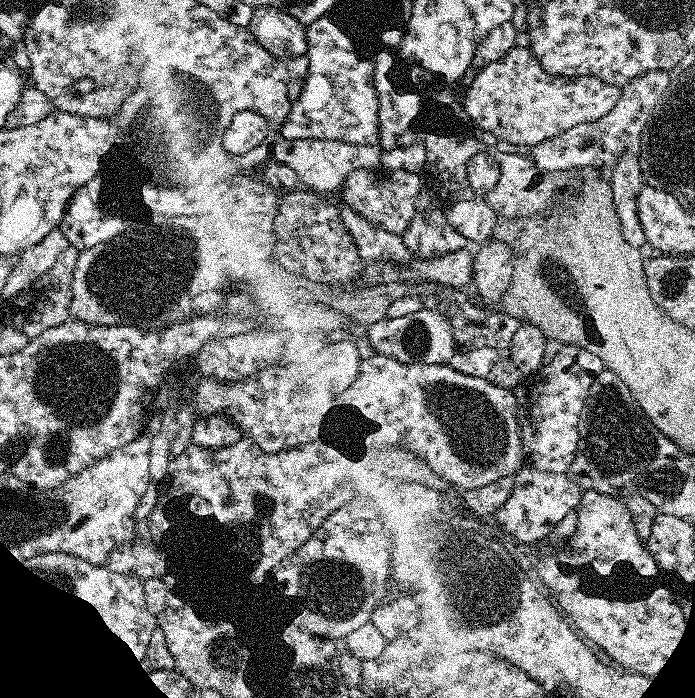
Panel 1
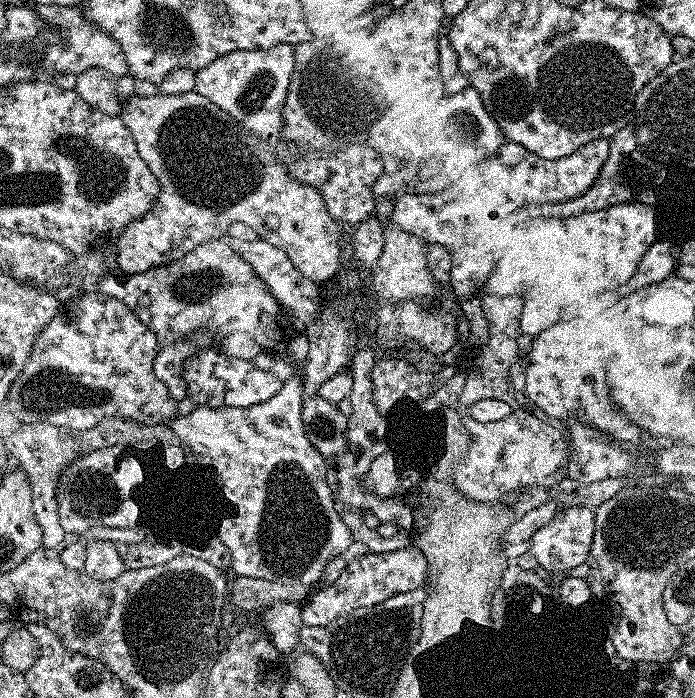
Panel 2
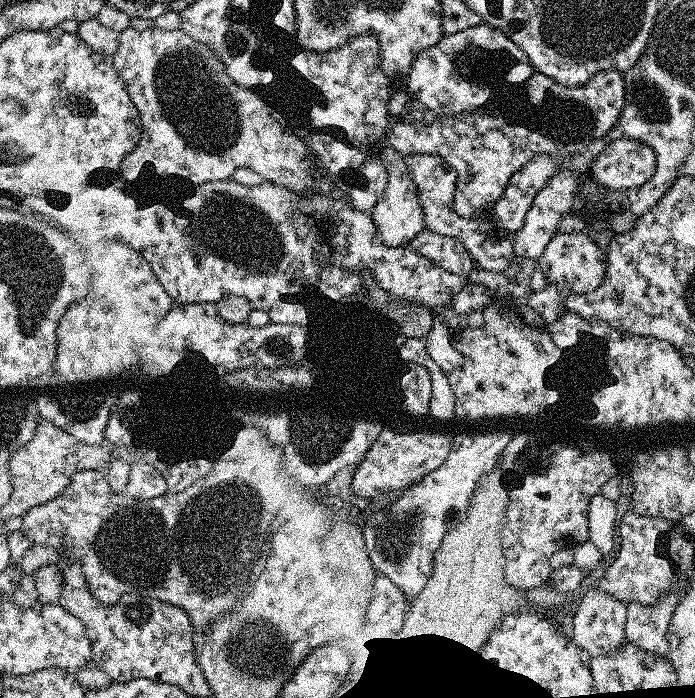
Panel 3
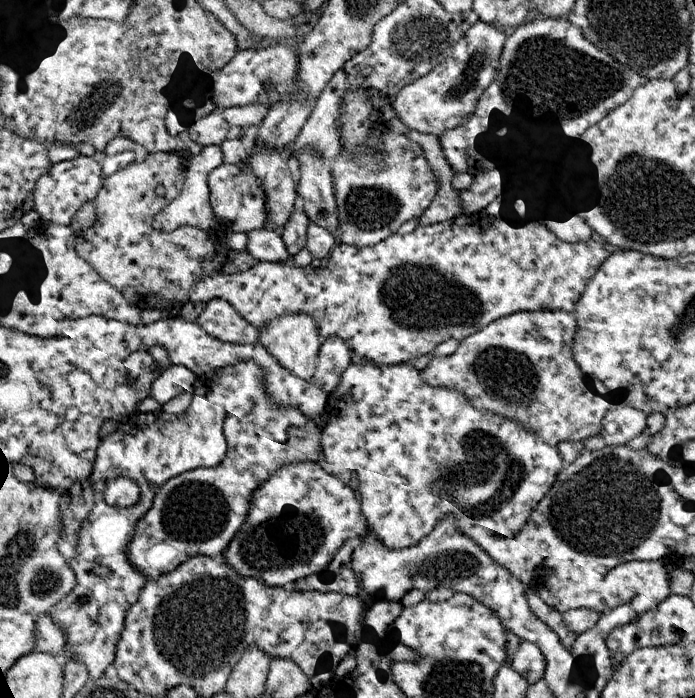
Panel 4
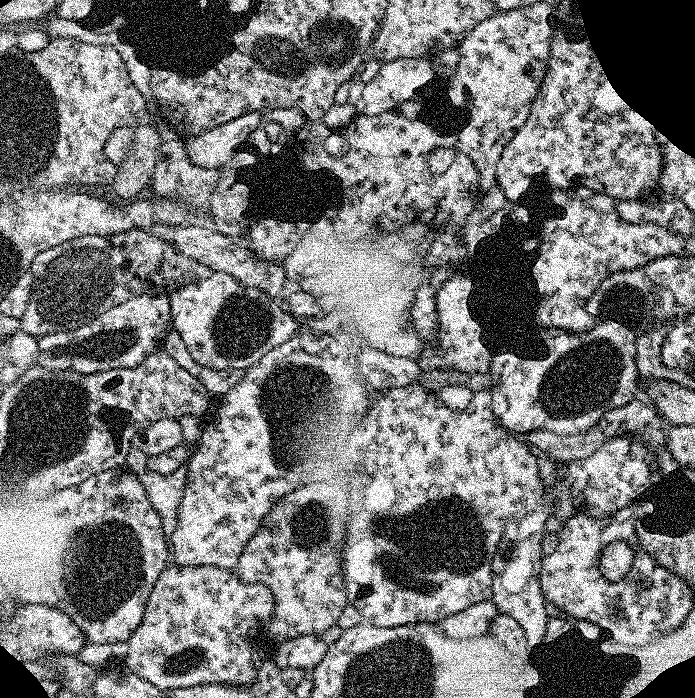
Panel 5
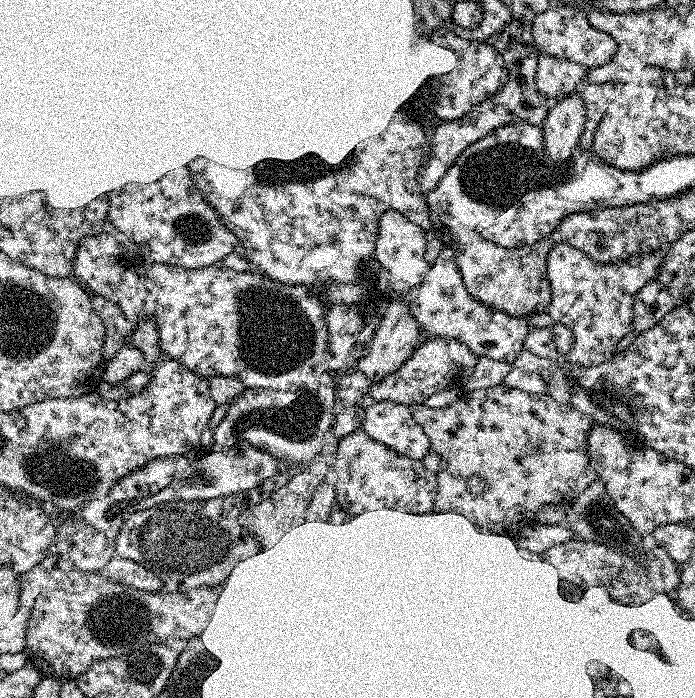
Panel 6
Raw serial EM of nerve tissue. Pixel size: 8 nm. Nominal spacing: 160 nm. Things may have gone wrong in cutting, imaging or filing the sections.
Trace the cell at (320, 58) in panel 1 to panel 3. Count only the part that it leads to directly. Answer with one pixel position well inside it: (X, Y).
(486, 150)

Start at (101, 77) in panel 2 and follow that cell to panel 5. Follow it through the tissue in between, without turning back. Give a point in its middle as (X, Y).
(305, 651)

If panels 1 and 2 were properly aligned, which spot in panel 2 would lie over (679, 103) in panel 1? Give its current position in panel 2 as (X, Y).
(670, 495)

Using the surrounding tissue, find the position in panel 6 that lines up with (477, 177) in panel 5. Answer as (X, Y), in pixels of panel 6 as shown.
(561, 414)

